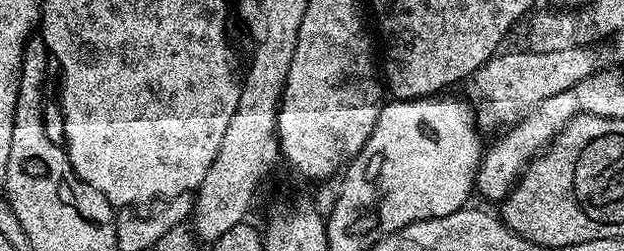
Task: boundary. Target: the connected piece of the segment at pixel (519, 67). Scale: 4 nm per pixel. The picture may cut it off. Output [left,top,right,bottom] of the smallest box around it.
[469,45,599,126]

